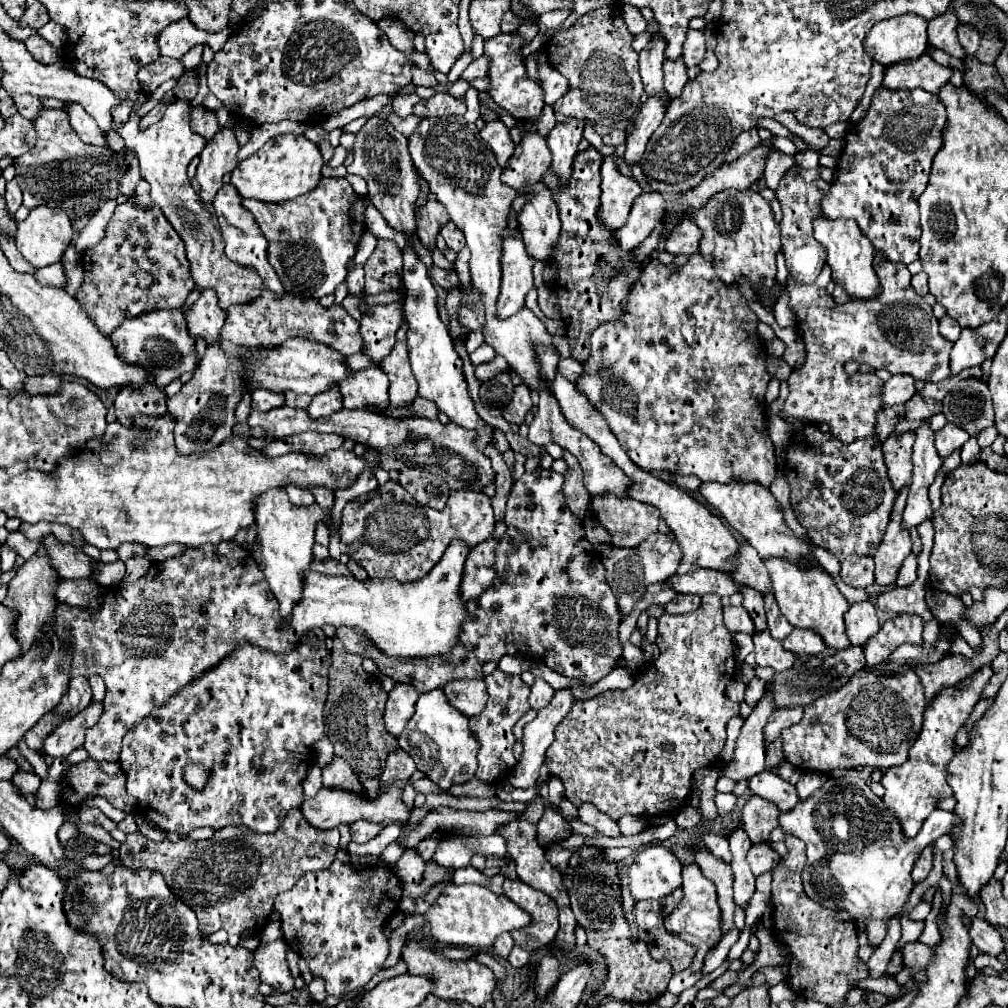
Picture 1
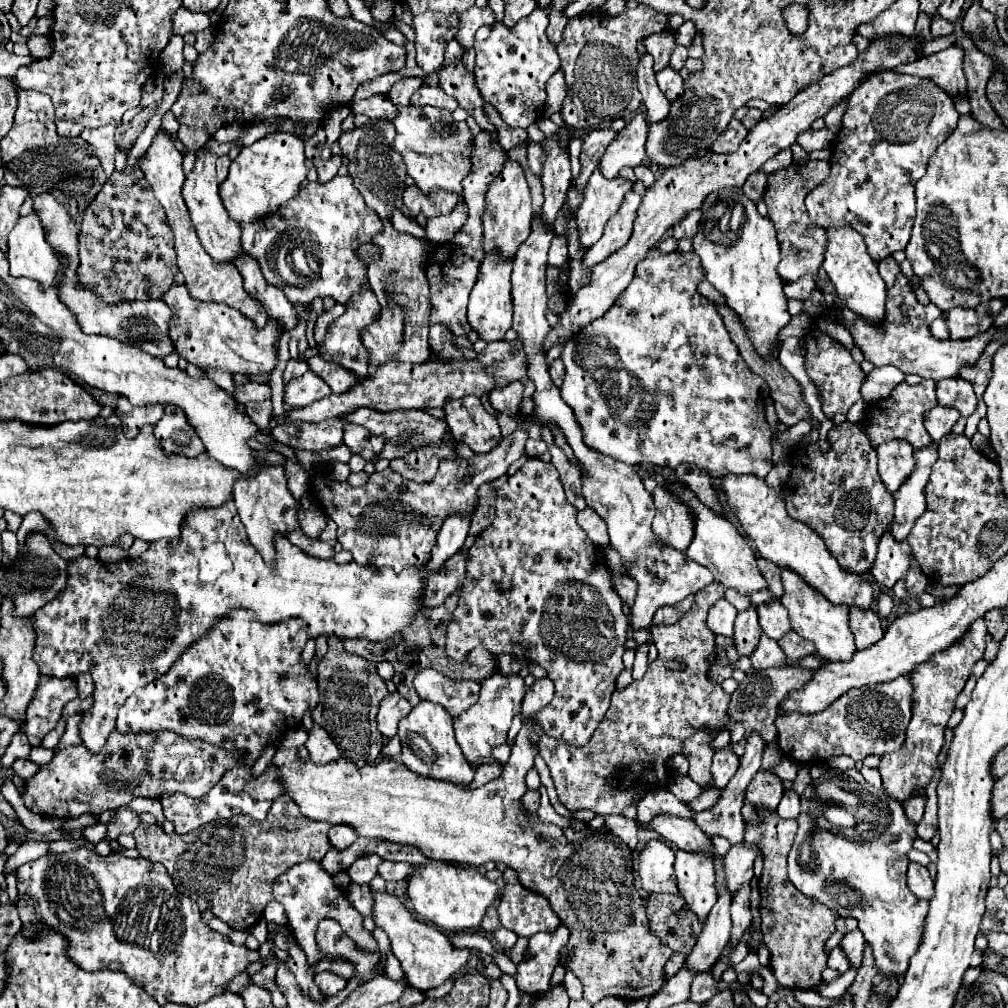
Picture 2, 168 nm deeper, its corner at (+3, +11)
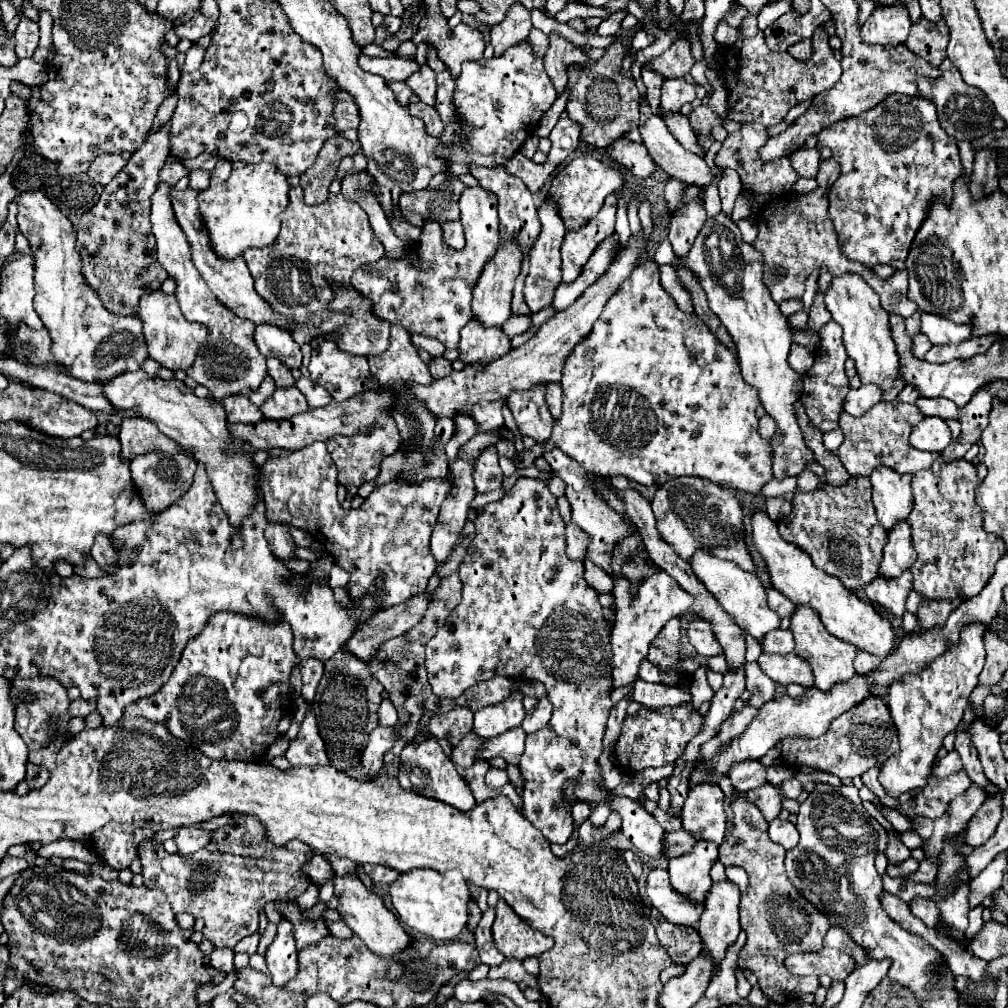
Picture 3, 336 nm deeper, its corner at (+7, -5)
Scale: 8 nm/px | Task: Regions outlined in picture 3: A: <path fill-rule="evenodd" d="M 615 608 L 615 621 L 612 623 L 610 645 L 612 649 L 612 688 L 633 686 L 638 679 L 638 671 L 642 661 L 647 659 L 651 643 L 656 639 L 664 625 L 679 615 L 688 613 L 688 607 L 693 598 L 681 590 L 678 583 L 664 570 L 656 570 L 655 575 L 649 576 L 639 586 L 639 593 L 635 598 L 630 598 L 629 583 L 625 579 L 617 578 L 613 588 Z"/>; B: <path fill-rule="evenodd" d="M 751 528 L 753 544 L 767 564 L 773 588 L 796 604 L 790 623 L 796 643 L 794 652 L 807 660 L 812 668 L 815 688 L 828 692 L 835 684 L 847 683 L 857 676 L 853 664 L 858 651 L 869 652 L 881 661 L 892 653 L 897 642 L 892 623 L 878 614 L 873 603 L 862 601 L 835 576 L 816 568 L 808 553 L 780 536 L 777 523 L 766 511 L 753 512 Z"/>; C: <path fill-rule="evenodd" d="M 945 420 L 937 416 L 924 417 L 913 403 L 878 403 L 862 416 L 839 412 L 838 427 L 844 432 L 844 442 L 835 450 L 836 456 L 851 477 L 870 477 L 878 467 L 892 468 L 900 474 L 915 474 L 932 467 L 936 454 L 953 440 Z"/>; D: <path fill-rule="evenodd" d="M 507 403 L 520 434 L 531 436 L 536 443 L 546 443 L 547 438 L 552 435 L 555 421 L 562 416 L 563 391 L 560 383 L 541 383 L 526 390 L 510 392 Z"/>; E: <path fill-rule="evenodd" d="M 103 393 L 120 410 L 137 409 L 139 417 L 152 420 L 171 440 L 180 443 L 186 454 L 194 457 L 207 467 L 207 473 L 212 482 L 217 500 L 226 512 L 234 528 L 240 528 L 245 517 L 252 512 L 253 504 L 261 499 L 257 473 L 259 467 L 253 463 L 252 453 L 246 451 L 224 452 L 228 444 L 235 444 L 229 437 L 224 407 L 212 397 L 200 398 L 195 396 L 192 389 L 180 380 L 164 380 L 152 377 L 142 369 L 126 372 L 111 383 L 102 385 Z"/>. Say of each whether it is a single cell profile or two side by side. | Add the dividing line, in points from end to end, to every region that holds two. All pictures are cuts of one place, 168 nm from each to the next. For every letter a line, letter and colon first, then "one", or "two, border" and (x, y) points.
A: one
B: two, border (796, 607), (799, 604), (811, 607), (827, 631), (852, 643), (859, 650)
C: two, border (924, 419), (918, 421), (911, 428), (908, 434), (908, 442), (915, 449), (935, 454)
D: two, border (545, 385), (545, 401), (549, 414), (555, 420)
E: one

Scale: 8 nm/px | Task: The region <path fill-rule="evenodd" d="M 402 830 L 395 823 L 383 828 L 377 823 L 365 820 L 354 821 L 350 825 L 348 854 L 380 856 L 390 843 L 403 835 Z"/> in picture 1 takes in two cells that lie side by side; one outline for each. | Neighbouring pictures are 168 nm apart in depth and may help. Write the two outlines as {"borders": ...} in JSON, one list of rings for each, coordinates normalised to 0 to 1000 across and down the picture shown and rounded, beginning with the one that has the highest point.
{"borders":[[[[357,813],[351,814],[349,818],[347,818],[347,827],[348,832],[347,835],[351,836],[365,836],[370,833],[377,824],[380,823],[379,819],[375,819],[374,816]]],[[[389,816],[388,818],[381,820],[380,823],[365,836],[358,837],[346,835],[345,847],[377,849],[387,836],[390,836],[390,834],[400,828],[399,823],[400,822],[397,821],[395,817]]]]}

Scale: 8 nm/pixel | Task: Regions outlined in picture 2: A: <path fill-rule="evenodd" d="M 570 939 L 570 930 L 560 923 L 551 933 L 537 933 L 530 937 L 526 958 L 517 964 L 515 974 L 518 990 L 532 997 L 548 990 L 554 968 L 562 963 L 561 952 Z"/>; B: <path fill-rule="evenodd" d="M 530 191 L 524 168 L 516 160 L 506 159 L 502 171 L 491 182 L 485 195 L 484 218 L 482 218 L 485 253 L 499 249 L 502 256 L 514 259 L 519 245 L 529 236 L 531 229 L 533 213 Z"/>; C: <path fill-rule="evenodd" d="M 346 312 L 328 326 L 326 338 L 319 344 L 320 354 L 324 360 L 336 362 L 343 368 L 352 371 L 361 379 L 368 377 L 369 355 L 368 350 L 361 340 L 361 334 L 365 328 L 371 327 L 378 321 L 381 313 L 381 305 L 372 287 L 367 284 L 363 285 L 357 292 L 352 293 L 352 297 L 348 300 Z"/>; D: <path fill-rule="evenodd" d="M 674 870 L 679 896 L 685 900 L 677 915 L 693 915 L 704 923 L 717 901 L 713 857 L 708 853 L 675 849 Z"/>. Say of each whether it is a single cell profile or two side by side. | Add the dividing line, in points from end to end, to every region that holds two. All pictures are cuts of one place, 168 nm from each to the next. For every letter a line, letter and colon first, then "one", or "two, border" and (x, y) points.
A: one
B: one
C: one
D: one

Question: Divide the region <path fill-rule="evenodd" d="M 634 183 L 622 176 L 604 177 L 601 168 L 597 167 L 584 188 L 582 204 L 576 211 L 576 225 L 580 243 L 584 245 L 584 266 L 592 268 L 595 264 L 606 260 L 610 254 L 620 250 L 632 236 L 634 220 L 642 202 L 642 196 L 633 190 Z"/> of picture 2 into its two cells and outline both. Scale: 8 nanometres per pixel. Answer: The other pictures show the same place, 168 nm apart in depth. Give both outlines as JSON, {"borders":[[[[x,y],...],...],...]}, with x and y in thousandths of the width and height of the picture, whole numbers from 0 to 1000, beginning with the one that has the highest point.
{"borders":[[[[596,167],[589,169],[579,187],[577,202],[571,209],[571,223],[579,246],[585,246],[594,238],[603,218],[614,210],[628,185],[629,182],[617,175],[603,178]]],[[[629,188],[623,189],[618,202],[615,203],[614,210],[611,210],[610,214],[603,218],[597,234],[589,243],[581,247],[579,264],[587,266],[622,242],[627,234],[629,218],[631,218],[636,200],[635,192],[631,192]]]]}

